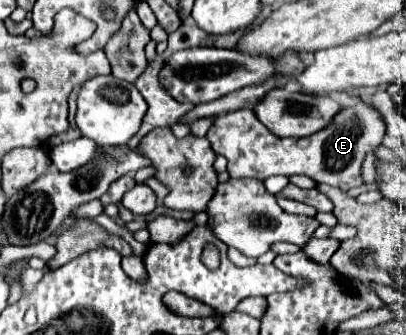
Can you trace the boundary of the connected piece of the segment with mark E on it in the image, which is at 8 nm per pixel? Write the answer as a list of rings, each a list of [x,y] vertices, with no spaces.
[[[357,99],[353,107],[343,107],[335,113],[335,119],[331,119],[327,129],[309,137],[277,137],[255,117],[253,109],[243,107],[217,115],[207,131],[207,139],[217,155],[227,157],[227,171],[231,177],[253,177],[265,181],[265,177],[271,175],[307,175],[315,183],[327,183],[349,191],[363,185],[361,165],[365,155],[381,145],[385,133],[387,125],[383,123],[383,117],[379,117],[379,111],[375,111],[371,103]]]

